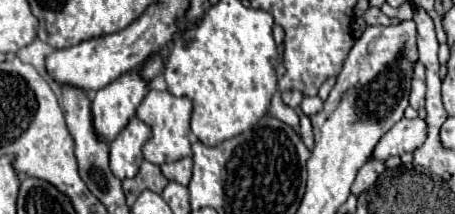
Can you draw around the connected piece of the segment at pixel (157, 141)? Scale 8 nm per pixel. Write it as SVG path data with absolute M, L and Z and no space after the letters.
M151 89L143 103L137 107L135 113L145 125L151 127L151 139L143 147L143 157L155 165L163 165L169 161L179 161L191 155L189 143L189 117L191 117L191 99L189 97L175 97L169 91L155 91Z

